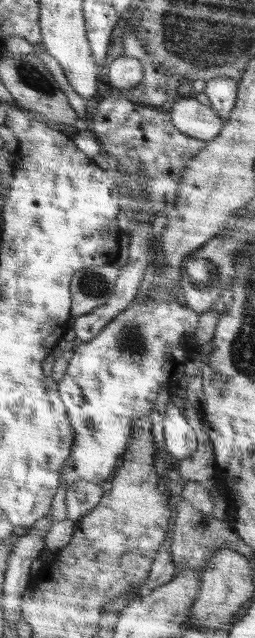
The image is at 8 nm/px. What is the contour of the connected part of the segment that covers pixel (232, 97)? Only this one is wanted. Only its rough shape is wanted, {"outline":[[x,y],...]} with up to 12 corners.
{"outline":[[229,78],[206,82],[205,94],[215,118],[226,123],[237,98]]}

